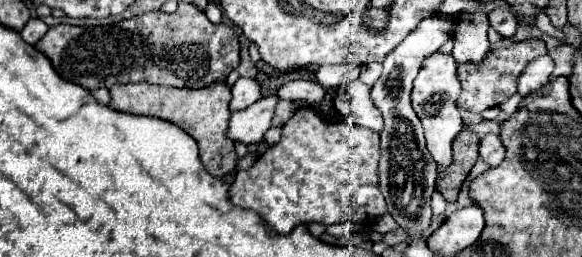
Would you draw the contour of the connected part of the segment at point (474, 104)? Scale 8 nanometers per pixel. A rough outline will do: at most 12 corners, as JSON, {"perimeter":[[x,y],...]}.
{"perimeter":[[526,39],[458,65],[458,107],[482,113],[516,93],[546,45]]}

